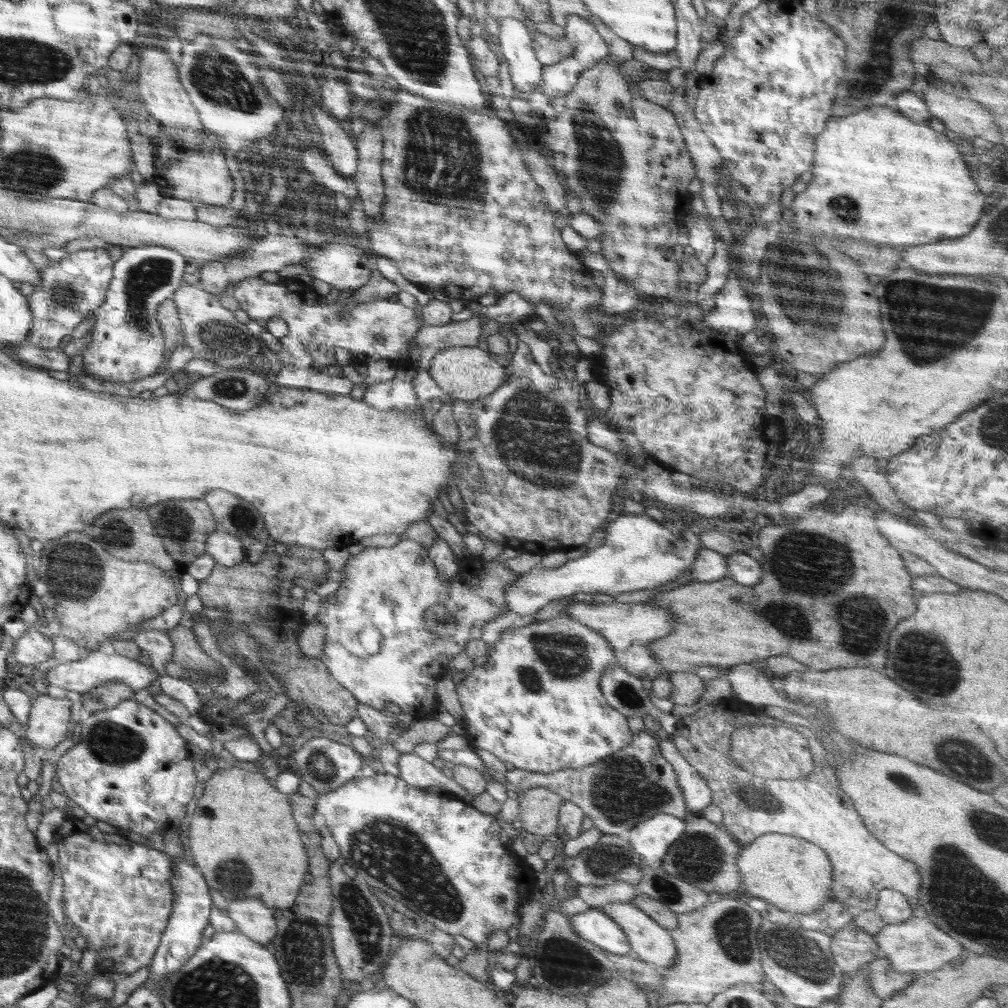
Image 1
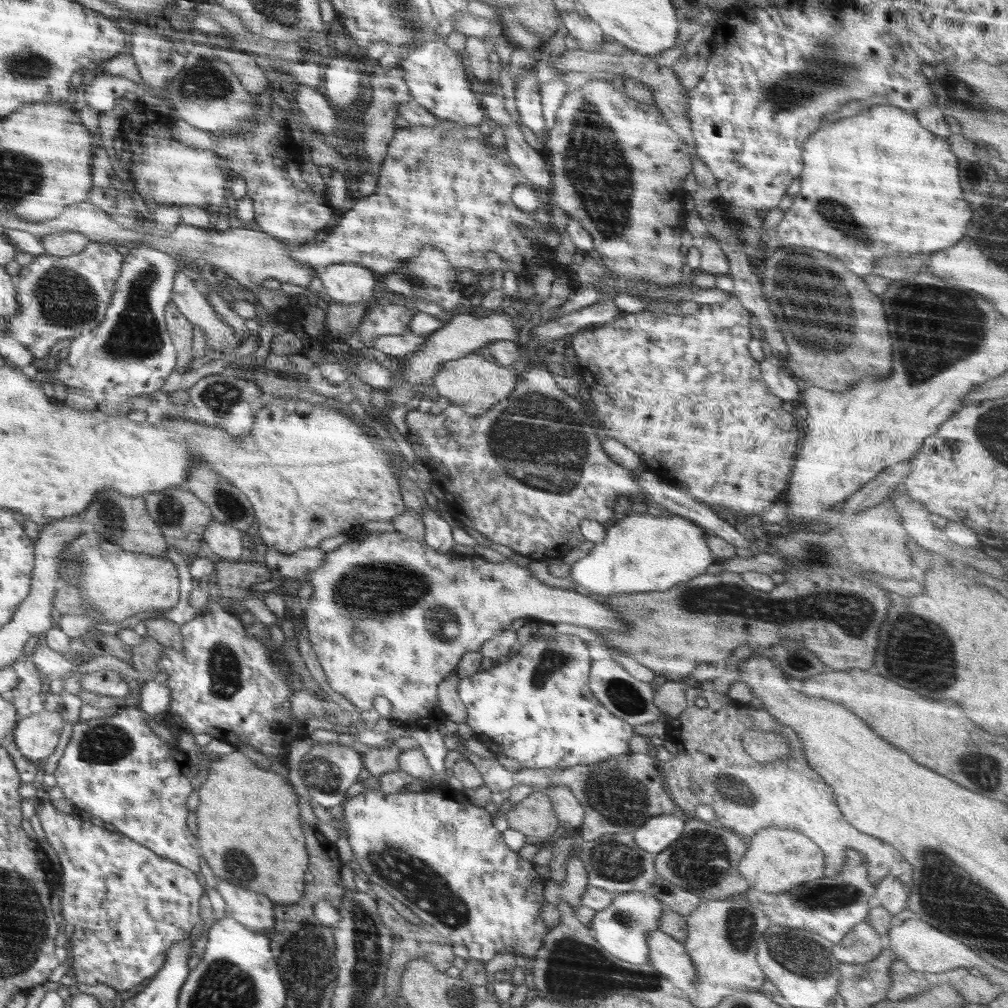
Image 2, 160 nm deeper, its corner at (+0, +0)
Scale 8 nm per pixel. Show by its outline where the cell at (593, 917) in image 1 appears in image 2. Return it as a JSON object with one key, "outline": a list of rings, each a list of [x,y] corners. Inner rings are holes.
{"outline":[[[646,892],[617,893],[606,908],[597,911],[592,919],[590,929],[596,932],[596,938],[602,948],[621,961],[633,965],[650,963],[647,936],[649,932],[659,930],[663,907],[664,905],[659,900]]]}

